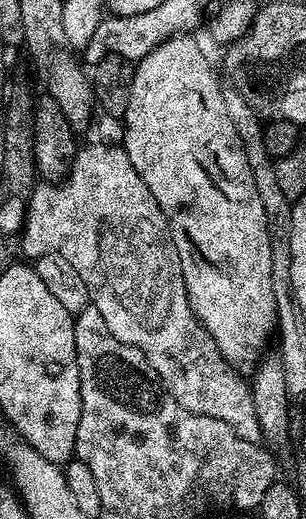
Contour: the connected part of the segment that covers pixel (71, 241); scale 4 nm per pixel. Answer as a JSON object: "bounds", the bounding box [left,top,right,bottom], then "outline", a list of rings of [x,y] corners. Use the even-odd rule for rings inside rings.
{"bounds":[19,144,262,442],"outline":[[[120,144],[117,145],[89,145],[86,147],[78,148],[77,156],[73,158],[73,165],[69,169],[69,173],[64,179],[56,182],[56,183],[38,183],[33,186],[33,194],[31,195],[31,199],[29,200],[29,205],[25,209],[25,223],[21,226],[21,232],[19,234],[19,249],[22,254],[25,253],[29,256],[29,259],[36,259],[42,257],[43,255],[47,255],[48,253],[54,253],[55,255],[63,255],[63,259],[67,259],[67,263],[71,263],[71,267],[75,267],[75,271],[79,271],[79,279],[83,279],[83,283],[87,287],[87,291],[89,292],[90,302],[97,308],[99,311],[99,315],[103,317],[103,321],[106,323],[106,329],[110,331],[110,335],[115,339],[119,339],[125,345],[132,346],[133,349],[137,349],[141,352],[142,357],[145,358],[145,361],[148,362],[150,367],[153,369],[154,373],[157,374],[160,382],[165,387],[166,393],[170,393],[178,403],[181,404],[181,407],[186,409],[189,413],[194,413],[196,415],[207,415],[211,419],[219,419],[219,423],[227,423],[227,427],[231,427],[231,431],[235,431],[235,435],[239,435],[239,439],[247,439],[248,441],[256,441],[260,442],[262,440],[261,428],[259,427],[259,419],[255,419],[255,403],[253,402],[253,390],[251,388],[250,382],[248,380],[243,381],[240,377],[238,370],[230,366],[229,362],[223,359],[223,355],[219,351],[217,347],[215,347],[215,341],[211,339],[211,335],[208,333],[205,328],[199,323],[199,319],[194,315],[191,311],[191,305],[189,300],[187,299],[187,289],[185,284],[183,283],[183,267],[179,263],[179,251],[175,247],[175,243],[173,242],[173,236],[169,234],[169,224],[165,221],[165,216],[163,215],[163,211],[161,210],[161,205],[159,203],[155,203],[155,195],[151,195],[151,191],[147,191],[147,183],[143,183],[143,179],[139,179],[139,173],[135,171],[135,167],[131,167],[131,159],[127,159],[122,156],[123,149]],[[109,157],[118,157],[120,158],[119,163],[121,165],[116,165],[115,162],[109,161]]]}

